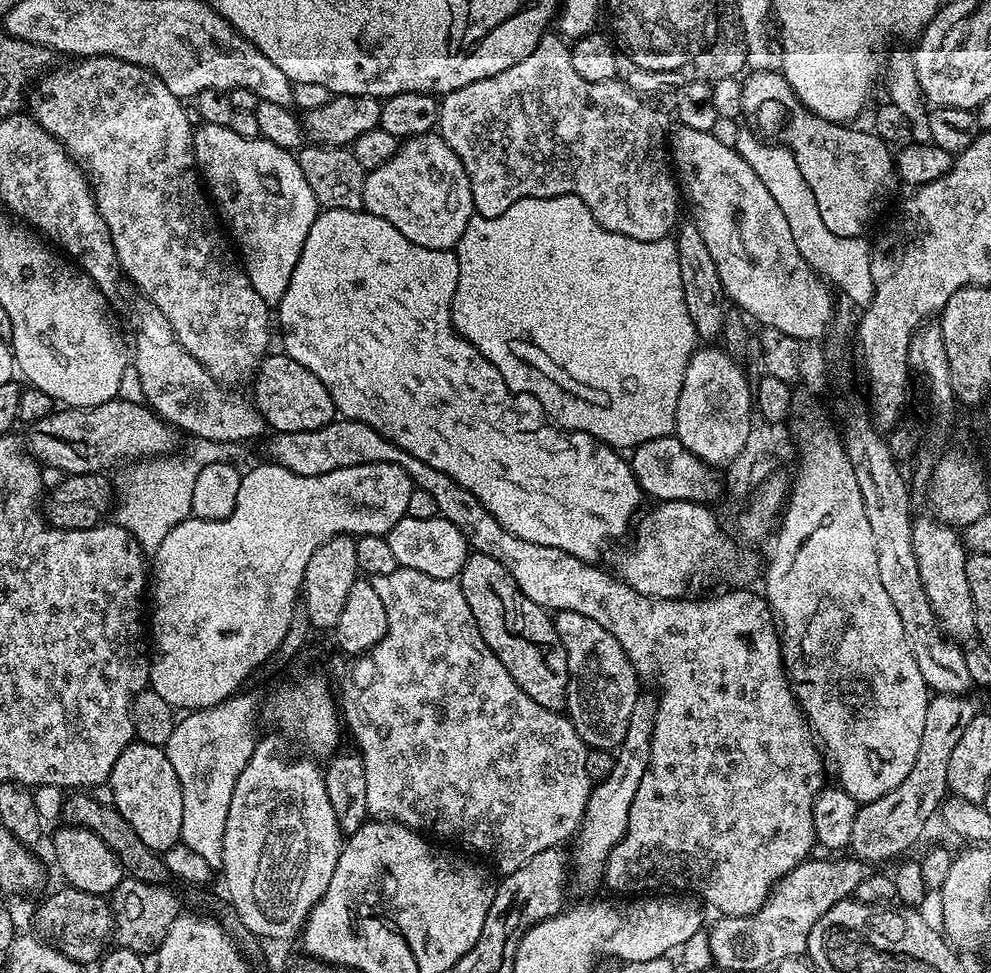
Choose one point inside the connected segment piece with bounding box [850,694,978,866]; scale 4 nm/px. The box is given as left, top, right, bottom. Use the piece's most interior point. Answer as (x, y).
(886, 827)

